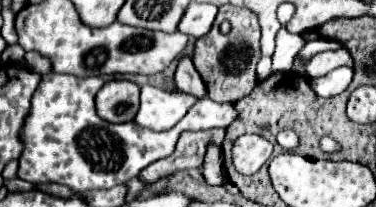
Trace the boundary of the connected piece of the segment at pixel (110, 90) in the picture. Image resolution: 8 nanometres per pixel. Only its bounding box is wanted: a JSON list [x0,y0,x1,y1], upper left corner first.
[96,80,140,122]

